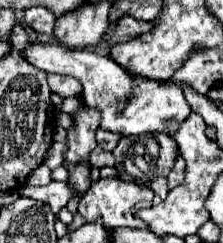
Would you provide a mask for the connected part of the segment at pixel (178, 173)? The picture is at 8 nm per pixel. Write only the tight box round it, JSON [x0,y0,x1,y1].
[167,156,185,190]

